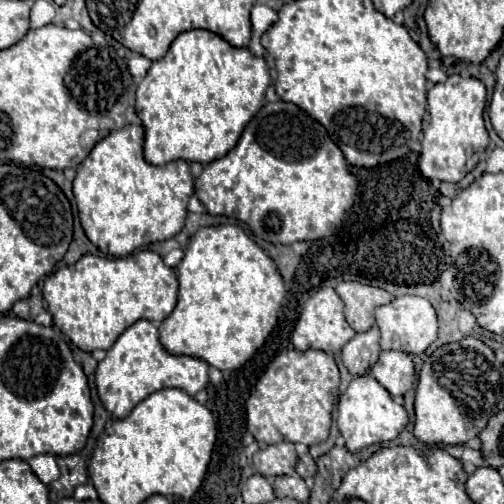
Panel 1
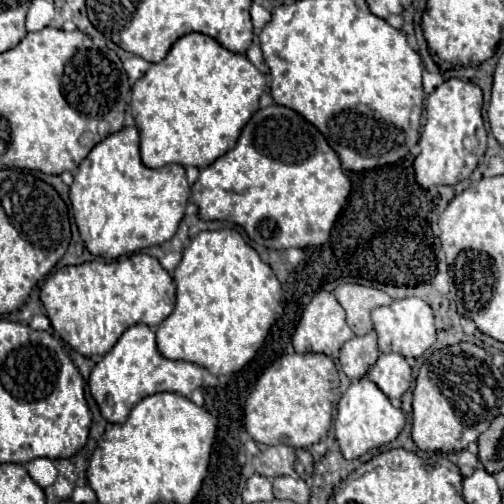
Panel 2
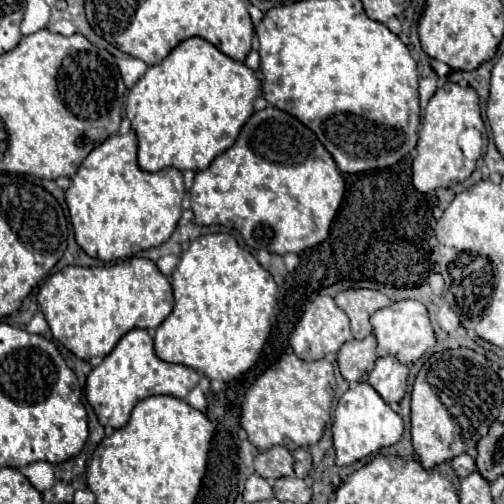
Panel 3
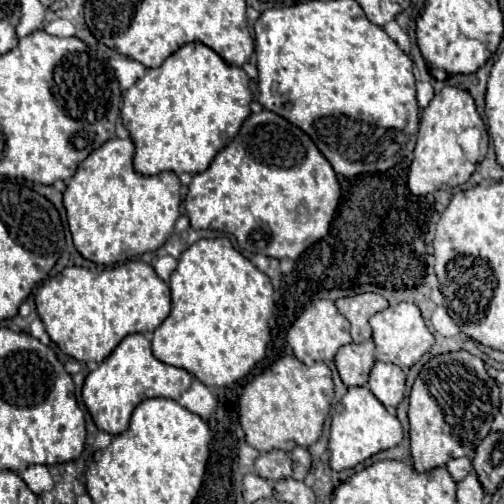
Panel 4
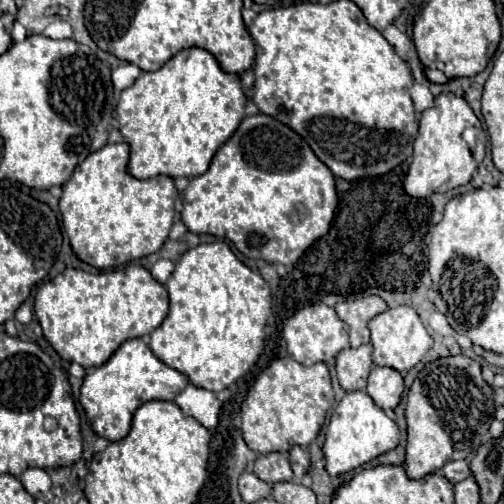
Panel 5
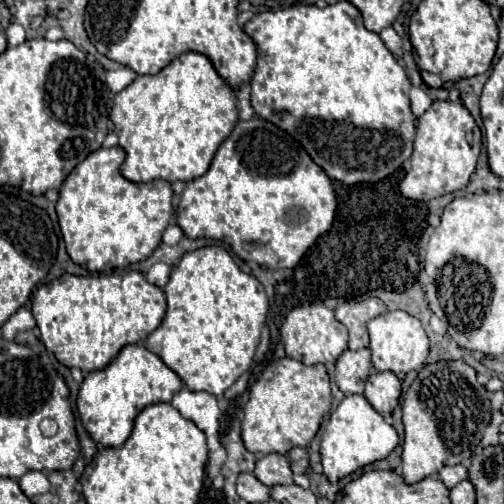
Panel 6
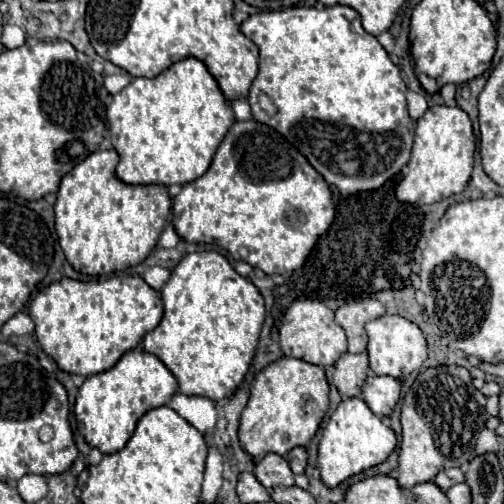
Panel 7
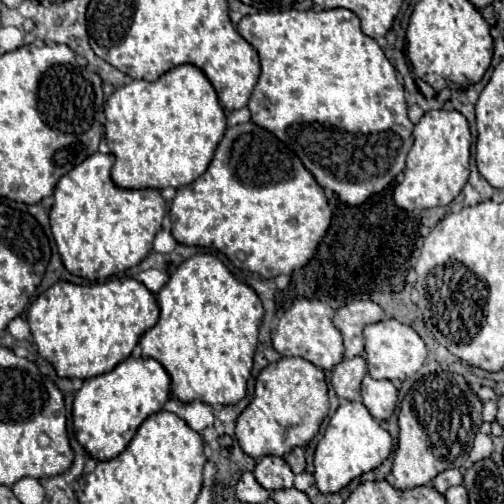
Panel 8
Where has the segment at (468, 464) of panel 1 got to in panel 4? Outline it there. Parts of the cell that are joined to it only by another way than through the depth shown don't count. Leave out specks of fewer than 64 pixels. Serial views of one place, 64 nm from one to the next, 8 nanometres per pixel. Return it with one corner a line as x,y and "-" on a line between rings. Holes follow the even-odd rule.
456,458
456,460
450,460
448,464
446,464
446,468
448,468
448,472
452,474
452,478
456,480
456,482
460,482
462,478
466,478
474,468
472,468
472,462
468,460
468,458

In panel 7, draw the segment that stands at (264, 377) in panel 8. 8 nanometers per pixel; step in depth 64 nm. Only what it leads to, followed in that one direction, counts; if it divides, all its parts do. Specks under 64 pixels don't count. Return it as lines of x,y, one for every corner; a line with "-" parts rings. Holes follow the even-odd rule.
284,356
284,358
268,364
256,374
252,388
250,388
250,400
242,412
242,420
240,420
240,428
238,428
240,444
256,460
264,458
270,452
286,454
288,450
292,450
296,446
306,446
314,438
326,412
328,412
328,380
326,380
324,368
320,368
316,364
308,364
298,358

